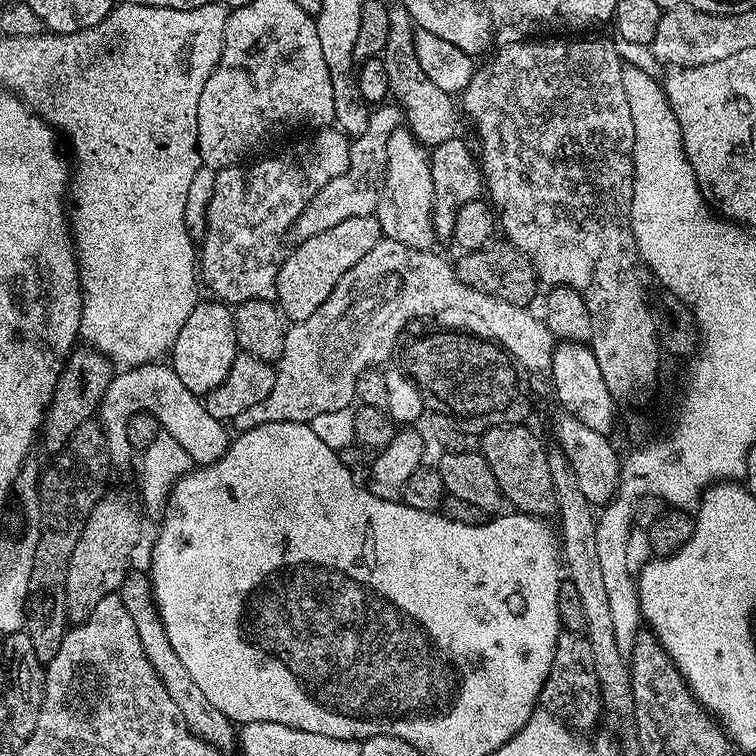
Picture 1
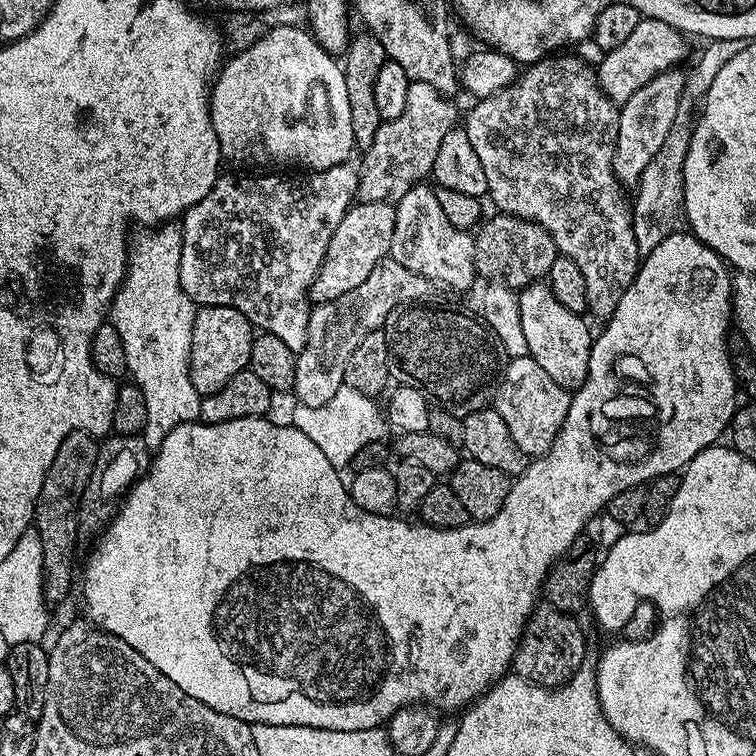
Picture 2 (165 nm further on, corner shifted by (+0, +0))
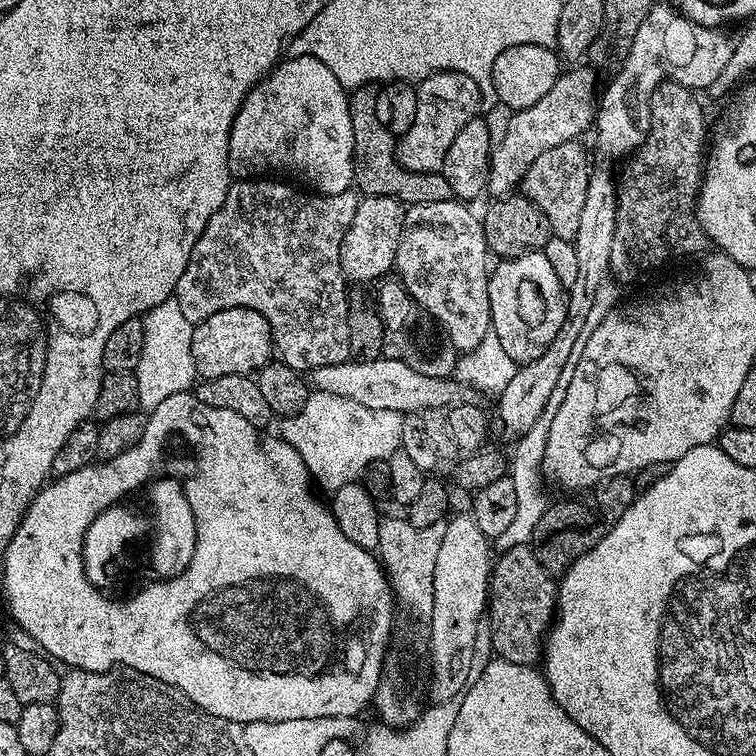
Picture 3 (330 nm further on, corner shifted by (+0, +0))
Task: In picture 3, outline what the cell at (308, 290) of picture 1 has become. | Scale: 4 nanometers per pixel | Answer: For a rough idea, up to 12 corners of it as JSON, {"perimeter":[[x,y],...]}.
{"perimeter":[[364,196],[342,238],[345,281],[395,269],[405,205]]}

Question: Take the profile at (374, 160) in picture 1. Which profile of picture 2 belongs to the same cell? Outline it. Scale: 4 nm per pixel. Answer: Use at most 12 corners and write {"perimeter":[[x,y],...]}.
{"perimeter":[[412,81],[378,126],[356,200],[396,201],[432,175],[456,108]]}

